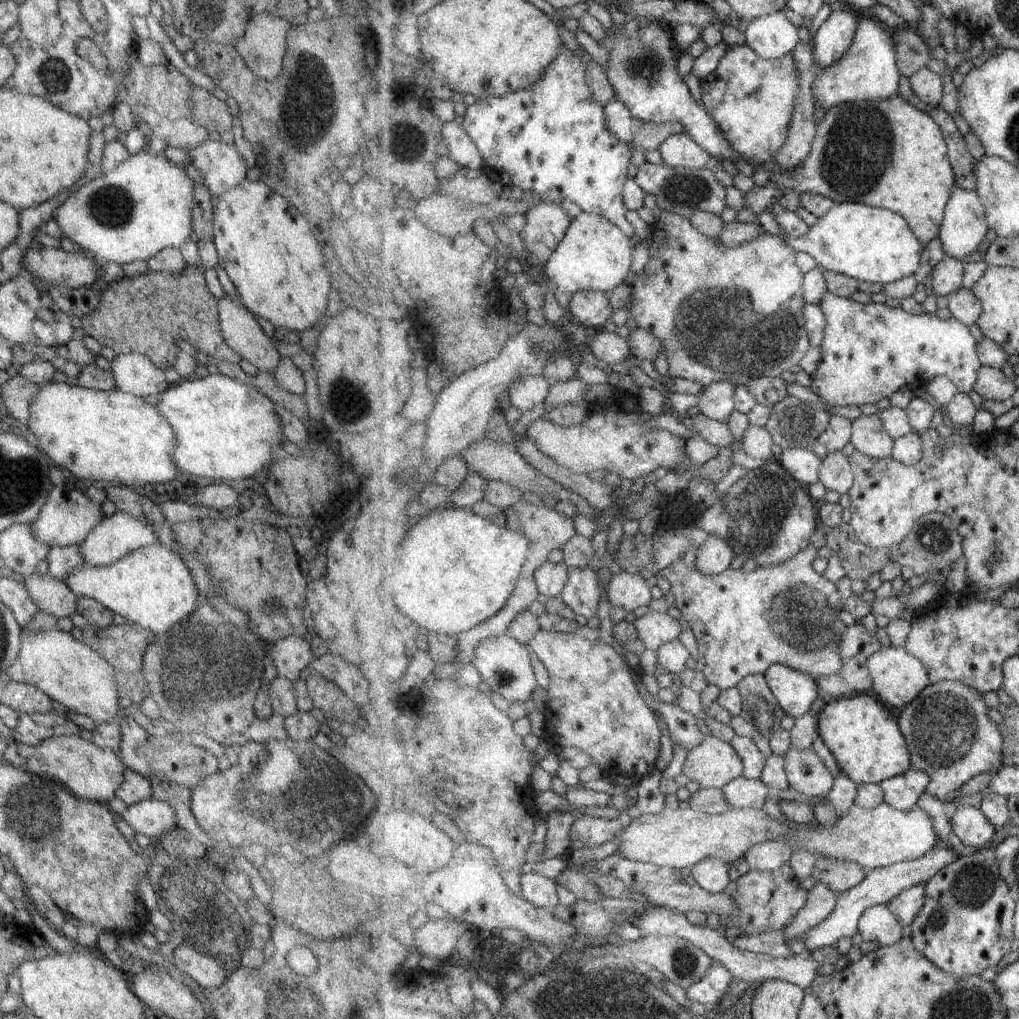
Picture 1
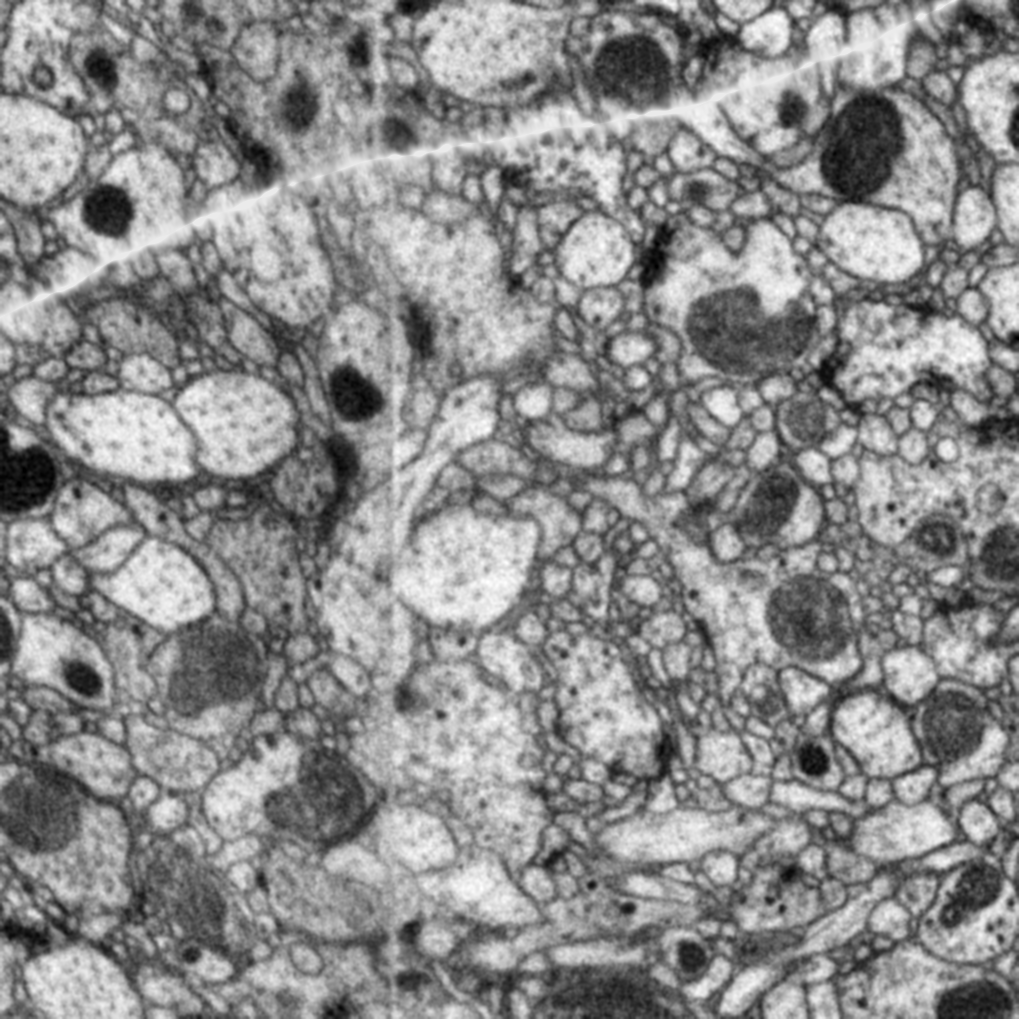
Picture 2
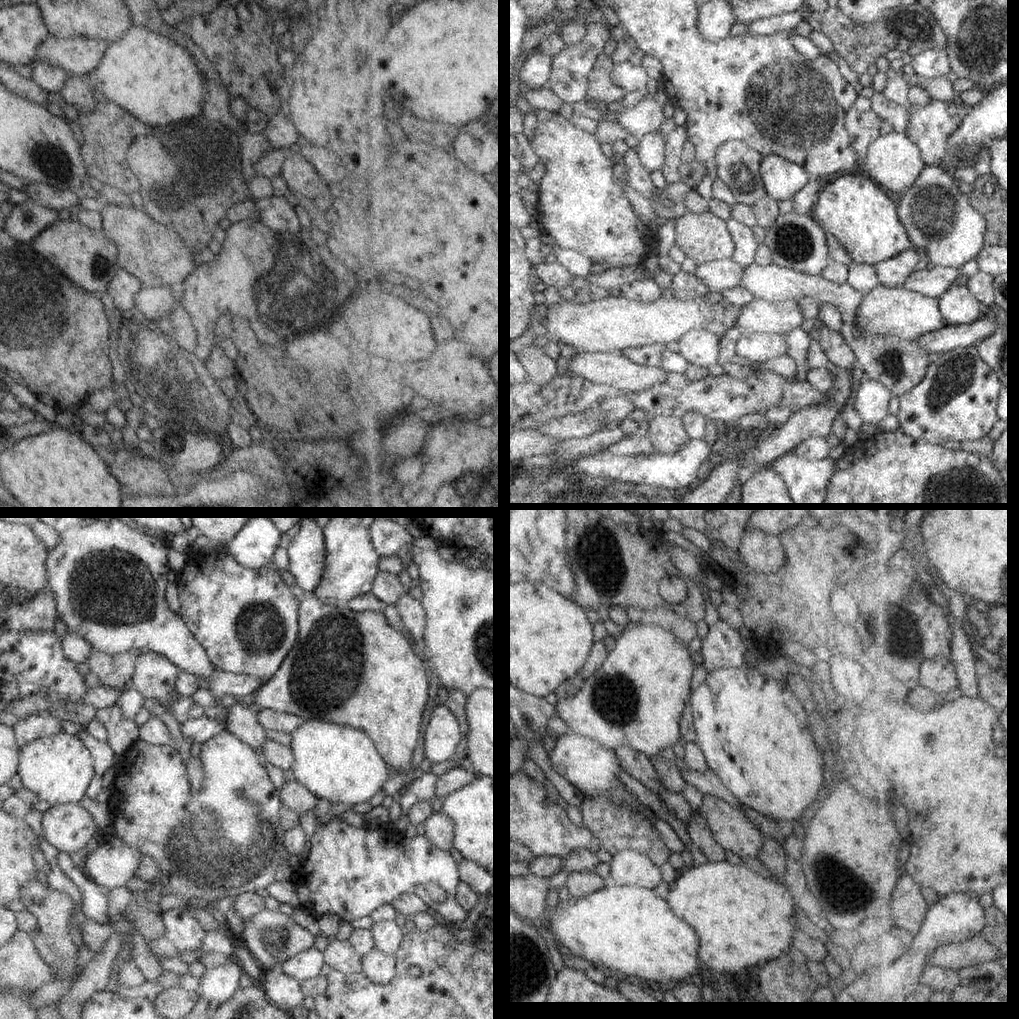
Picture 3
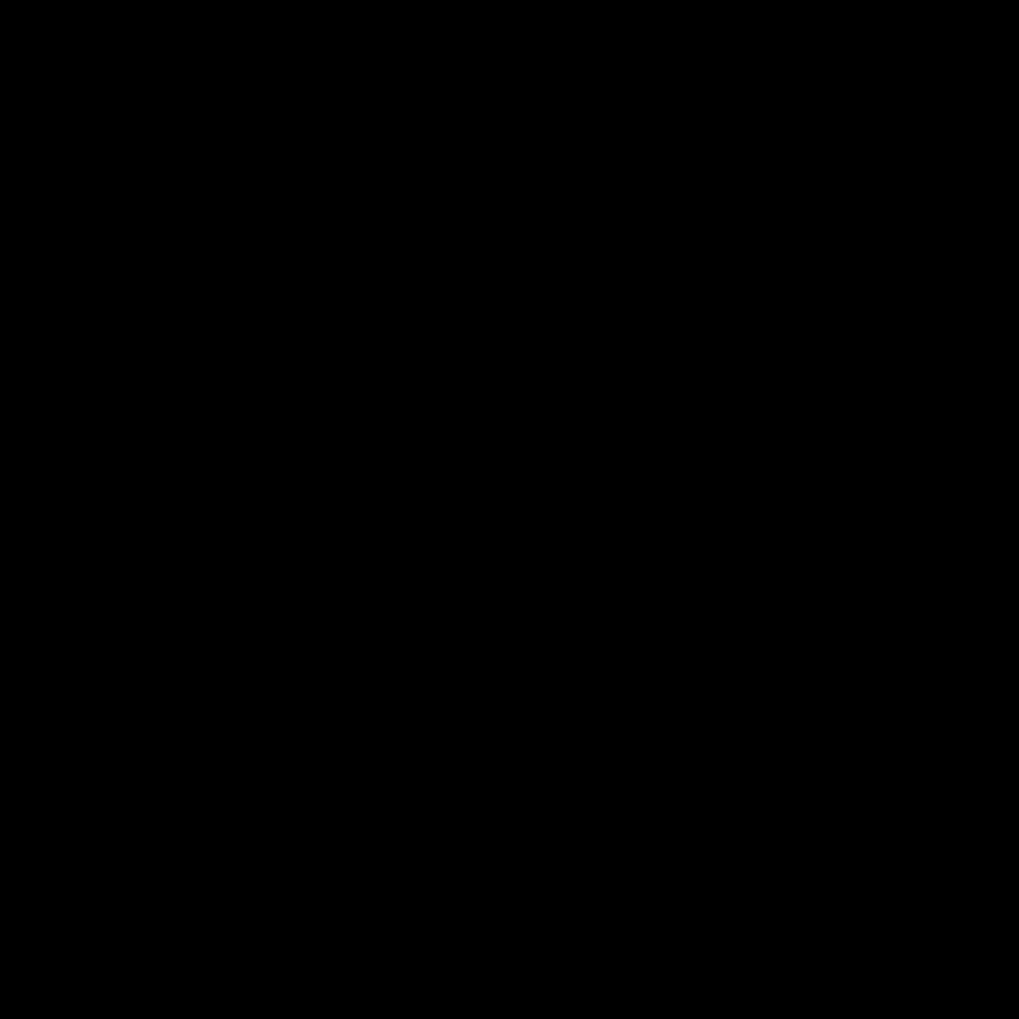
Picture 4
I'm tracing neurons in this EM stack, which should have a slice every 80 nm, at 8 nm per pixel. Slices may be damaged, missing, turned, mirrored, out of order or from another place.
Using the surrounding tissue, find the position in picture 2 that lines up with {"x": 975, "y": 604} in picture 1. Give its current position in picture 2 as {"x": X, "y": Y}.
{"x": 982, "y": 602}

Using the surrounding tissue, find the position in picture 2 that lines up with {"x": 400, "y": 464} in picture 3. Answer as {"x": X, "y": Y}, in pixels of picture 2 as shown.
{"x": 419, "y": 974}

